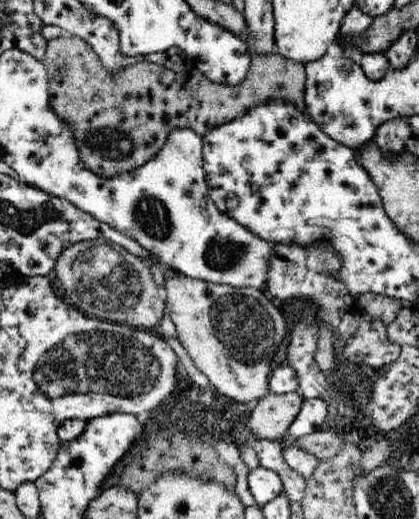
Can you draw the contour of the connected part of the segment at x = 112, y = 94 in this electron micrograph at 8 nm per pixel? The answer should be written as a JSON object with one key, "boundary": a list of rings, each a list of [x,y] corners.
{"boundary":[[[61,35],[47,40],[46,55],[43,59],[47,69],[51,107],[60,120],[70,123],[72,136],[79,145],[79,158],[88,171],[96,175],[112,176],[130,169],[136,169],[152,159],[161,148],[172,129],[190,127],[202,138],[212,128],[220,124],[243,118],[248,111],[262,107],[266,103],[292,103],[298,110],[307,113],[304,99],[306,75],[305,65],[292,61],[278,53],[251,55],[247,79],[236,85],[212,82],[205,71],[198,67],[191,72],[174,72],[156,63],[147,61],[131,63],[118,74],[110,74],[103,66],[99,55],[81,37]]]}

